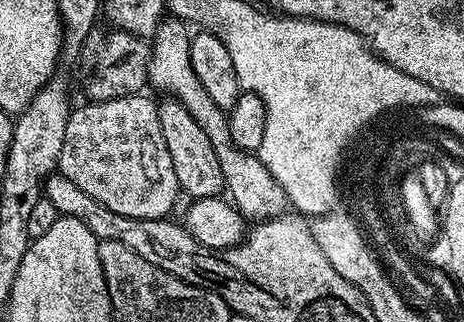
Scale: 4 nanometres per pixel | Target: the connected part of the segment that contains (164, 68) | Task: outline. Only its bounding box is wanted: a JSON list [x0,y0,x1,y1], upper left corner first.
[148,16,288,221]

